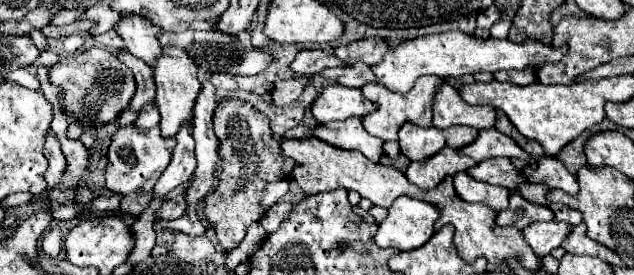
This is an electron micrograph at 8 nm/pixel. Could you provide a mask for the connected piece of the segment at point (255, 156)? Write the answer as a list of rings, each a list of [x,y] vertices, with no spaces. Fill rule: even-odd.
[[[230,97],[218,103],[214,111],[214,133],[220,141],[220,157],[222,157],[222,171],[218,175],[218,183],[214,185],[212,193],[202,199],[200,213],[216,231],[220,245],[226,251],[238,247],[244,239],[248,227],[264,217],[262,209],[262,191],[268,183],[290,179],[294,163],[292,159],[280,155],[280,145],[272,137],[268,117],[260,113],[252,103],[242,99]]]

